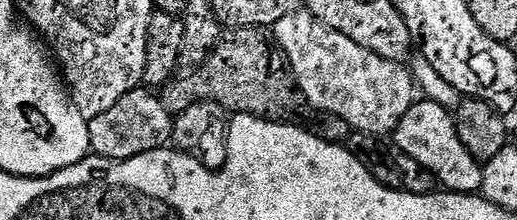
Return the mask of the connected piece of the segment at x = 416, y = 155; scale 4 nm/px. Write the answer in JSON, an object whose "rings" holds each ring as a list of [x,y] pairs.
{"rings":[[[428,99],[414,102],[394,129],[393,143],[396,148],[411,156],[424,169],[435,174],[438,182],[448,192],[477,193],[482,190],[484,166],[460,141],[456,118],[445,106]]]}

